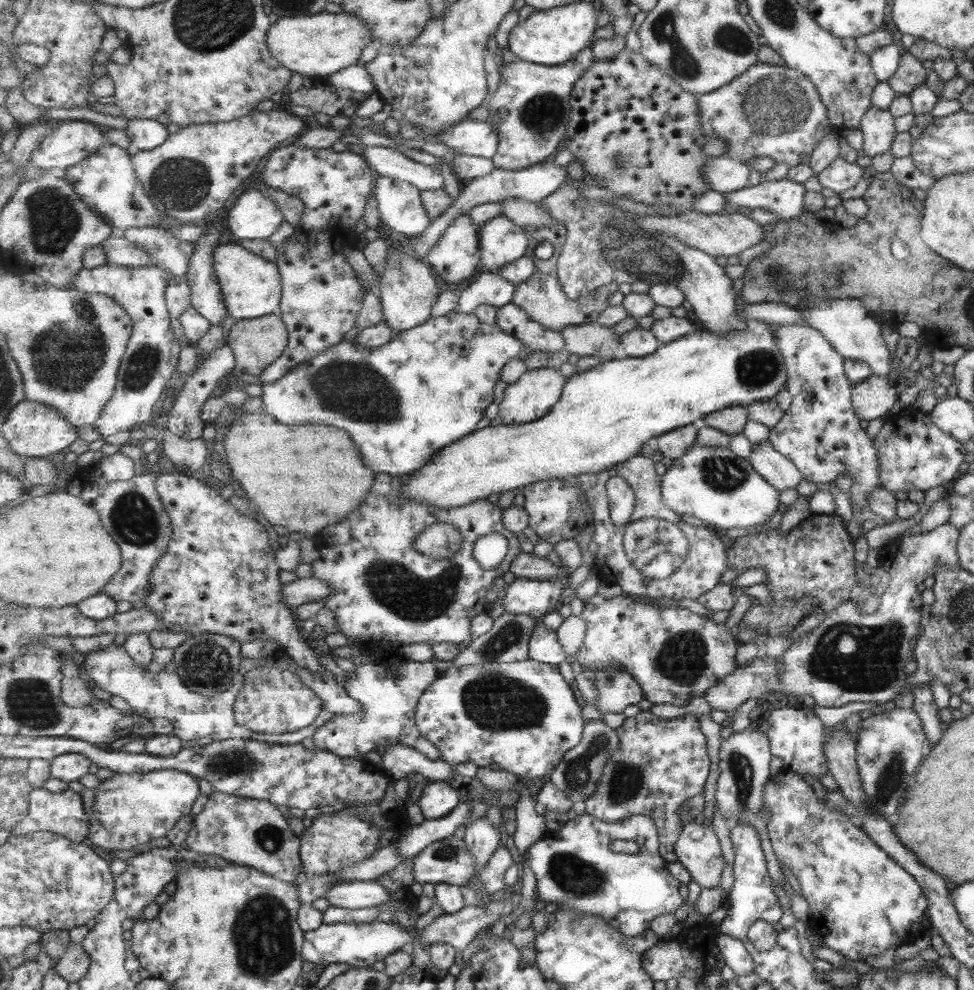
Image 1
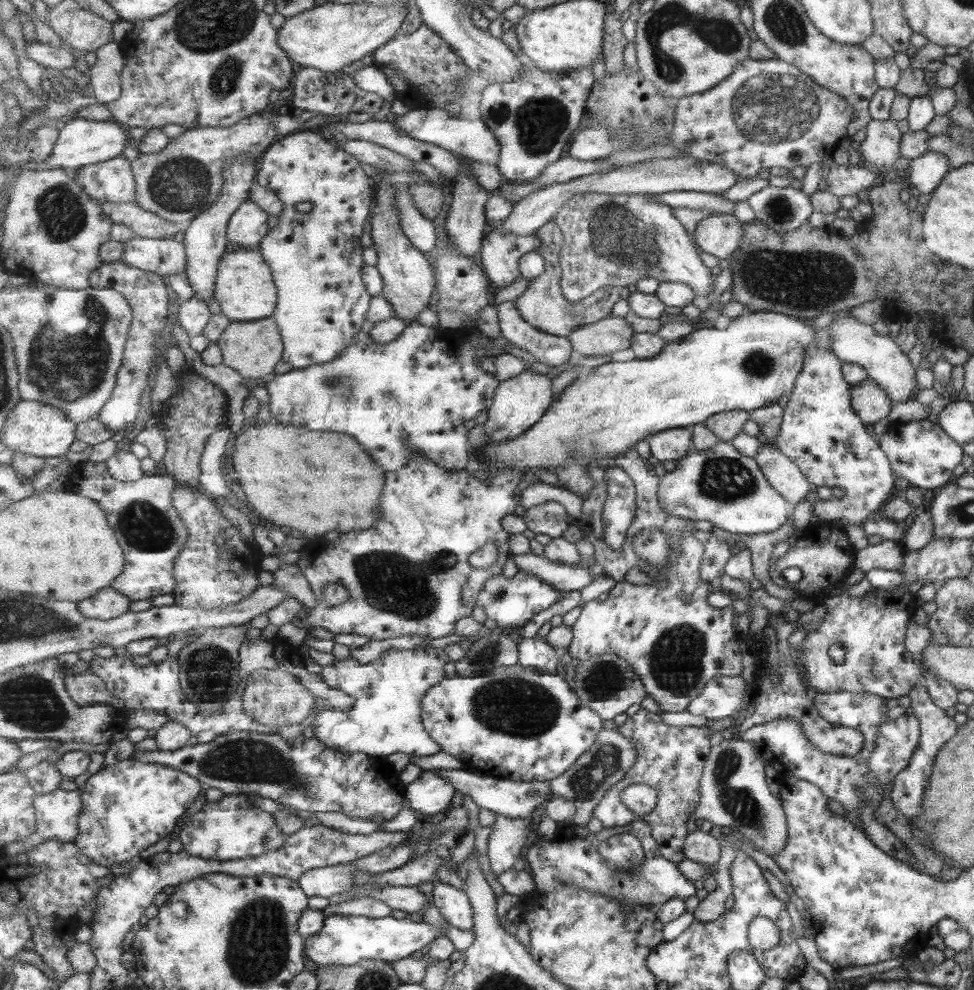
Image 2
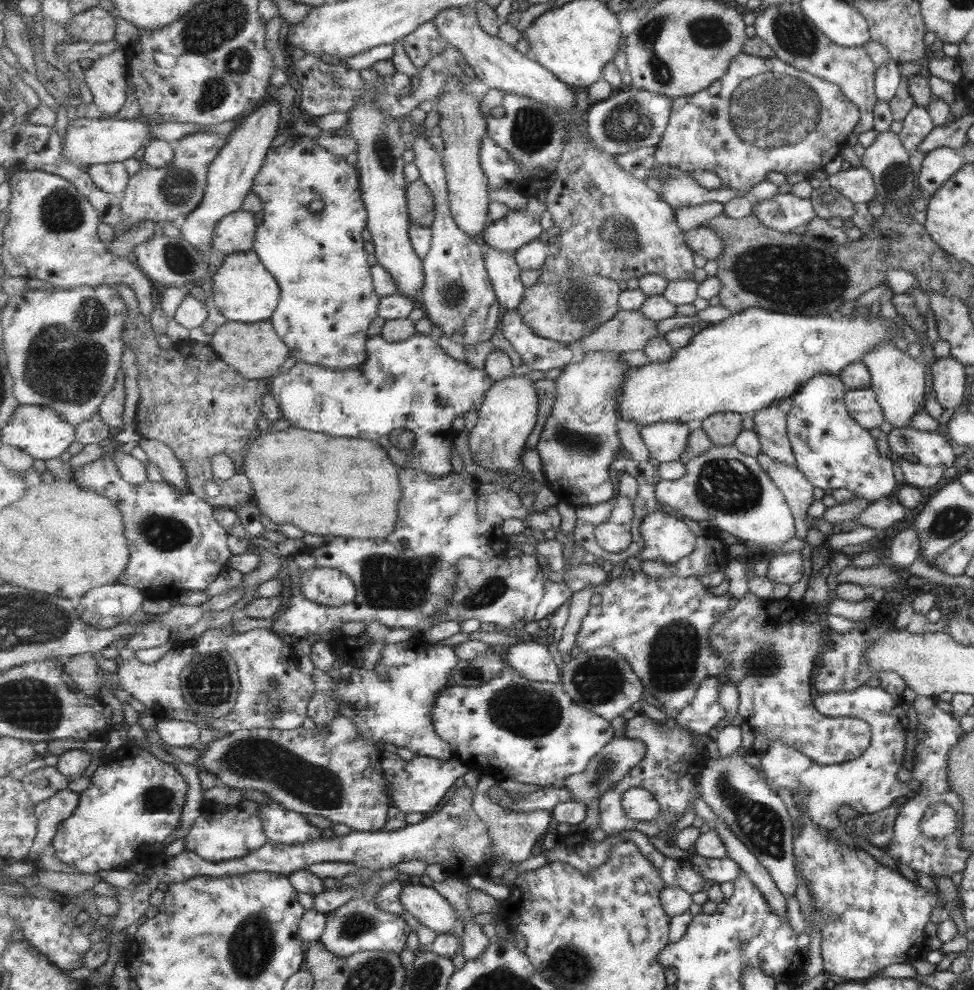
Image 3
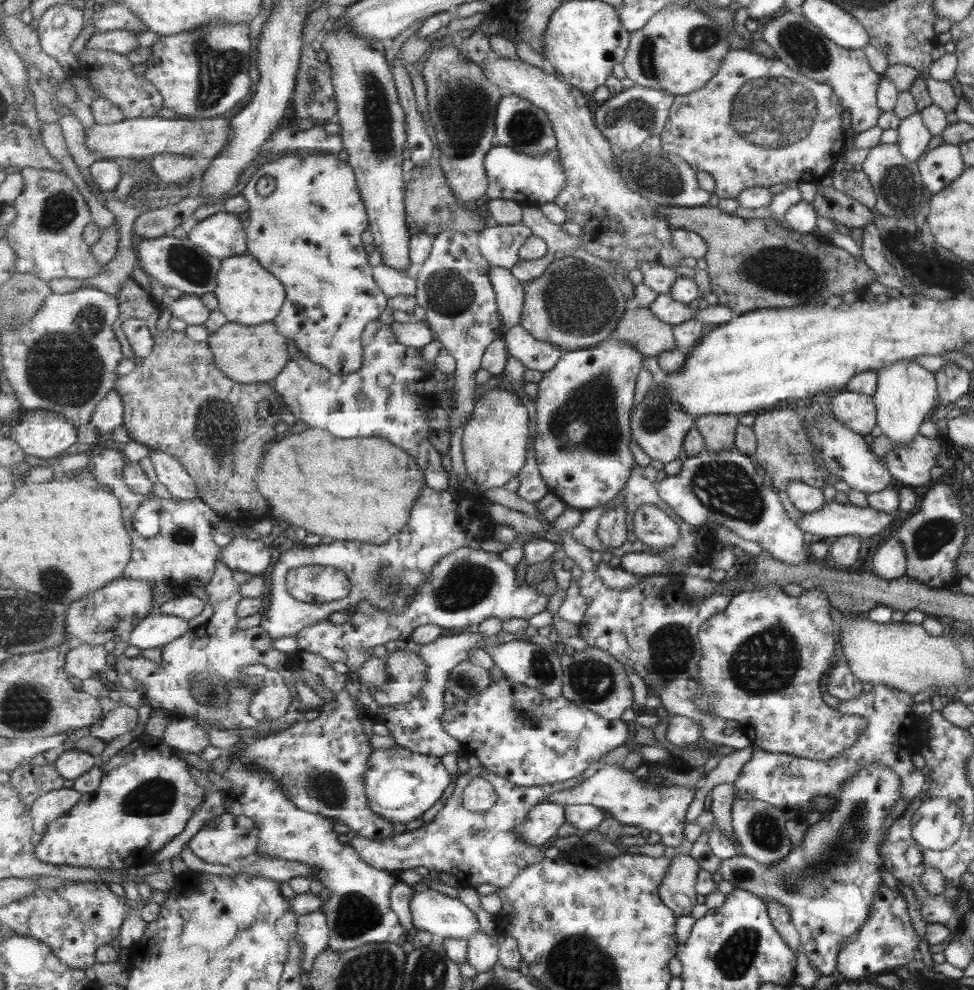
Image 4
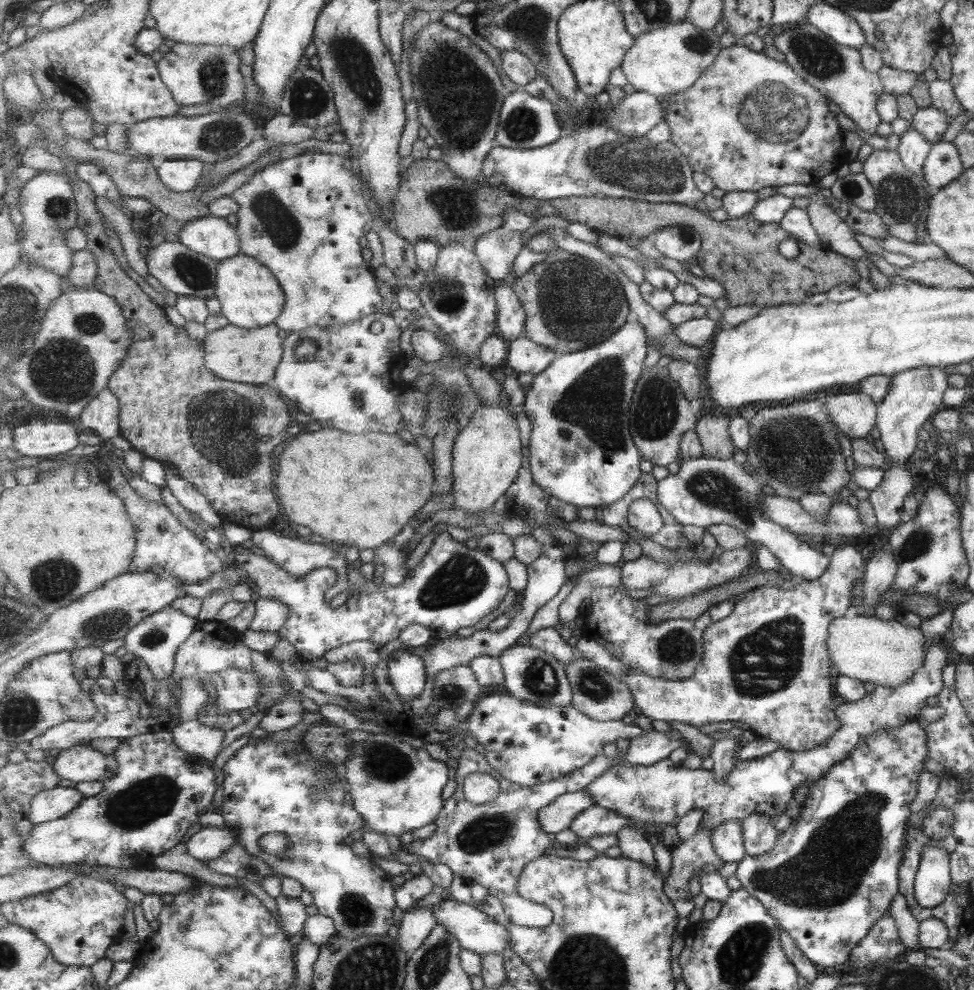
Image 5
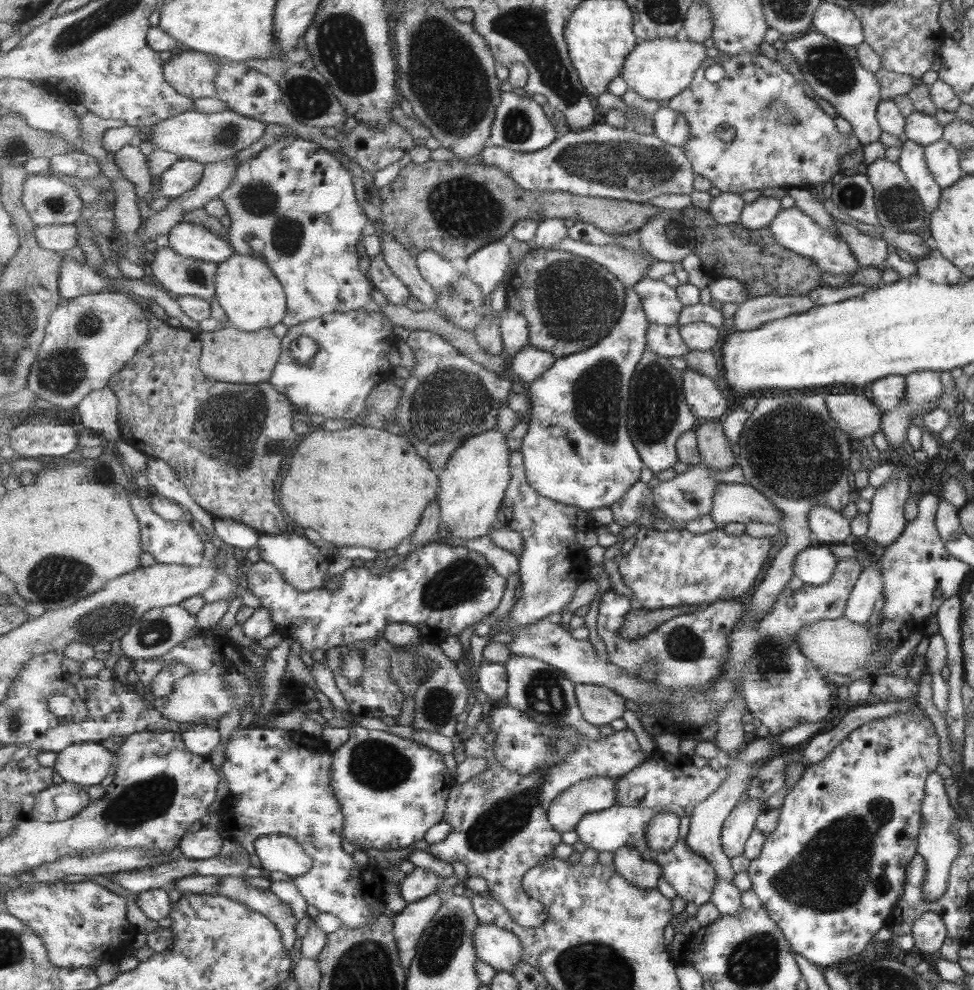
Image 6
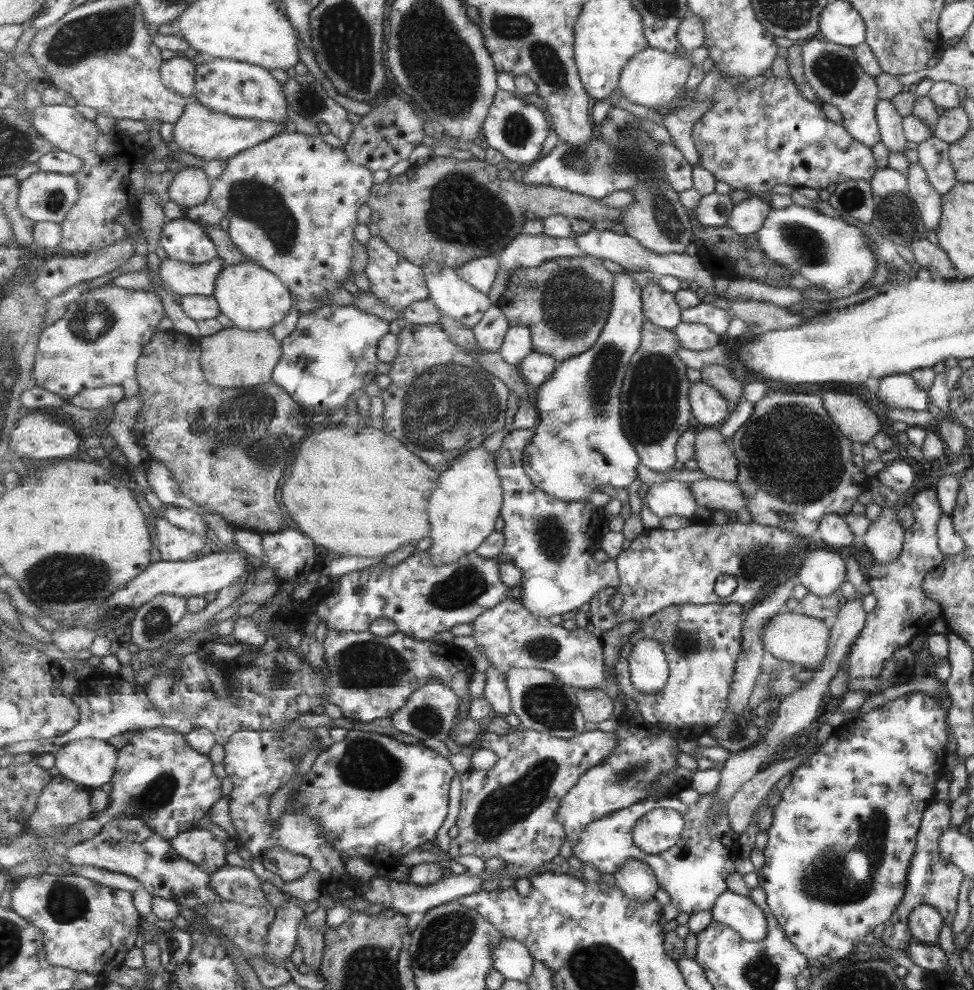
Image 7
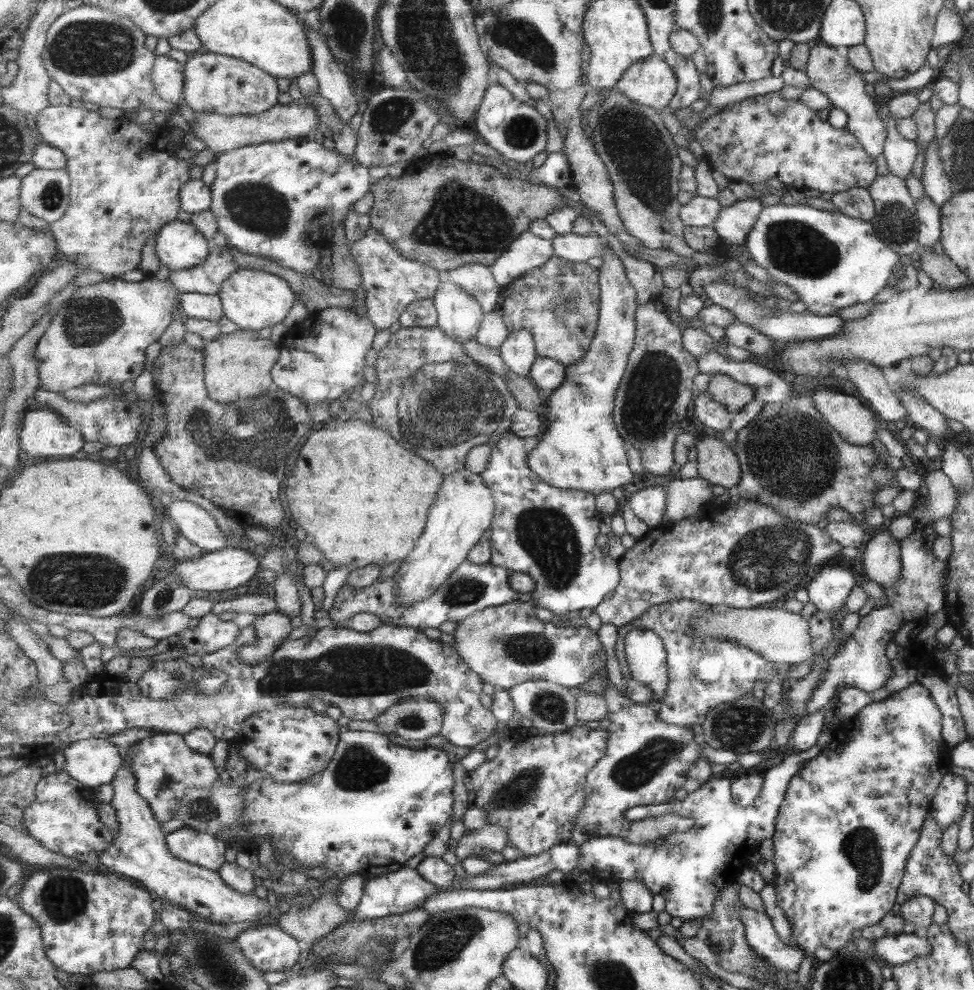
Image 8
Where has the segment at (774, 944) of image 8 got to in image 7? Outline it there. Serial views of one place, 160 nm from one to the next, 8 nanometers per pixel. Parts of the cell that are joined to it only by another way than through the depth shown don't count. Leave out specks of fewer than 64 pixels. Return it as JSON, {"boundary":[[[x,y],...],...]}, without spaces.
{"boundary":[[[727,889],[712,911],[713,918],[737,931],[743,939],[761,942],[769,934],[769,922],[763,909],[749,897]]]}

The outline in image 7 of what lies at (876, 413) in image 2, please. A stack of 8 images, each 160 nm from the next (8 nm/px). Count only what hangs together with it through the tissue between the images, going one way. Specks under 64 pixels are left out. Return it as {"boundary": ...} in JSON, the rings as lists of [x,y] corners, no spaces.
{"boundary":[[[825,392],[821,398],[827,414],[850,443],[866,444],[881,431],[877,416],[865,406],[864,400],[859,400],[859,396]]]}

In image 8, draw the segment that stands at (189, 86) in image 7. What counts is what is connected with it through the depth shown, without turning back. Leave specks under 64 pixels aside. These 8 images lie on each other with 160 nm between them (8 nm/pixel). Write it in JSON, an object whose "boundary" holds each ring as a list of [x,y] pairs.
{"boundary":[[[168,54],[159,55],[153,69],[153,84],[163,100],[178,105],[185,91],[185,65]]]}

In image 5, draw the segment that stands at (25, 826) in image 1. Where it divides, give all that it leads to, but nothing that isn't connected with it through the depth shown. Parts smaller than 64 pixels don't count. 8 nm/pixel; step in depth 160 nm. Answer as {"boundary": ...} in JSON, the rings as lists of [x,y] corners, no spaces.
{"boundary":[[[74,786],[44,790],[33,799],[28,820],[37,825],[65,818],[85,797]]]}

